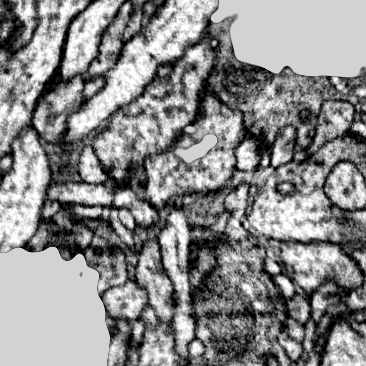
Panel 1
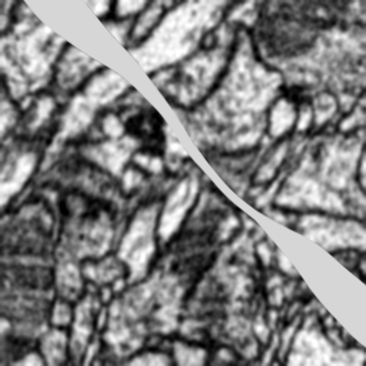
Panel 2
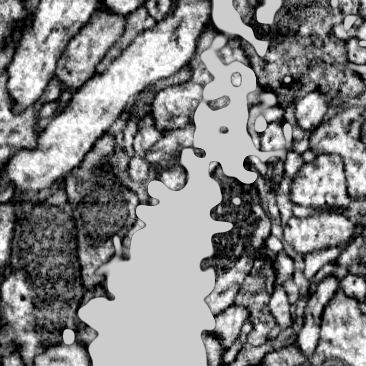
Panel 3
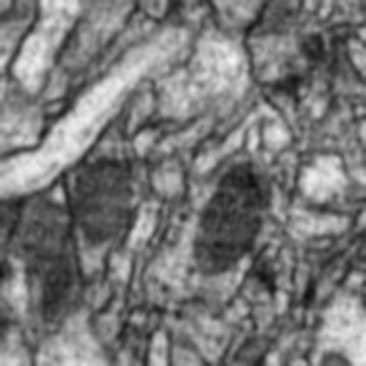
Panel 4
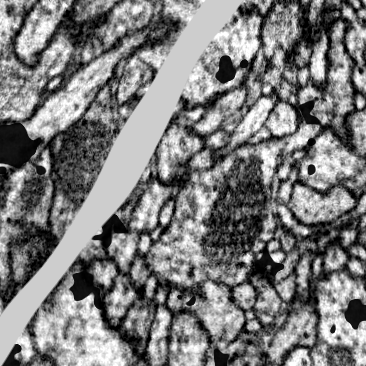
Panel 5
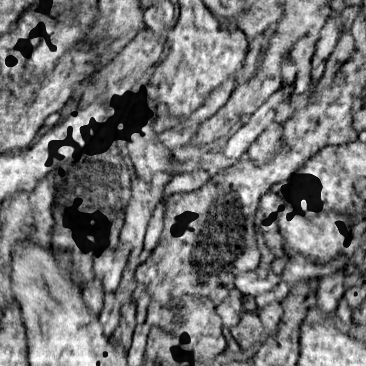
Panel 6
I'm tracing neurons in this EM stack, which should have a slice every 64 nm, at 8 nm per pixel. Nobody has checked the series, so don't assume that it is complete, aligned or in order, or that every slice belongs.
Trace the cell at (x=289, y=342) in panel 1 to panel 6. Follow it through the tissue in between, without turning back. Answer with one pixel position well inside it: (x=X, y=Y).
(x=272, y=314)

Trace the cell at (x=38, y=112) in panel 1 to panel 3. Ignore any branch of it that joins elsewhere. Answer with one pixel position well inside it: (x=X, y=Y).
(x=78, y=64)

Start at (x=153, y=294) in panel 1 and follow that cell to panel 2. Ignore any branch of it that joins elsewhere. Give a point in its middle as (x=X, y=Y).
(x=137, y=249)

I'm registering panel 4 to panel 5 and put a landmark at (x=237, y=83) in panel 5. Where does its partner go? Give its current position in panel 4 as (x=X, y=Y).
(x=223, y=90)

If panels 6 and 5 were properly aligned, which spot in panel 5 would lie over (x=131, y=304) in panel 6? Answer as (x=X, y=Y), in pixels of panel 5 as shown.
(x=151, y=278)

